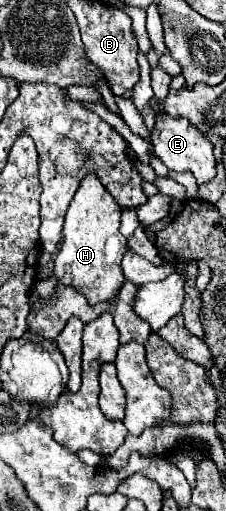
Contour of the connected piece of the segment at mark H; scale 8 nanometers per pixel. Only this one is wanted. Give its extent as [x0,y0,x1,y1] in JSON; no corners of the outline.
[53,172,127,304]

